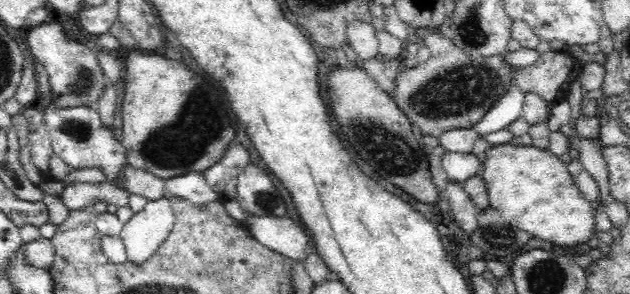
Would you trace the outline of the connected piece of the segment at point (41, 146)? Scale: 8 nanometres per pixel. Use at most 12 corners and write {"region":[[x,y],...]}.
{"region":[[29,105],[22,111],[28,119],[31,160],[48,176],[48,160],[54,153],[43,111]]}

